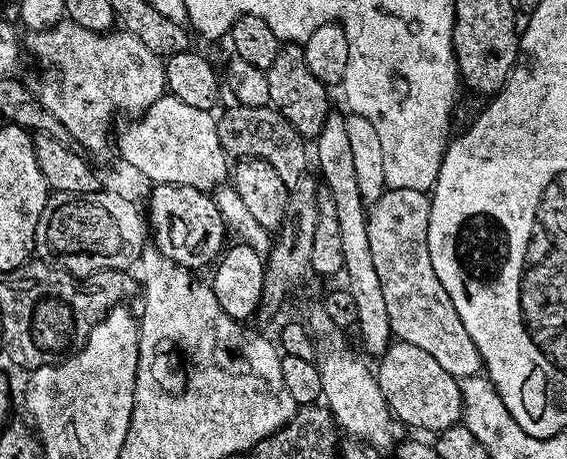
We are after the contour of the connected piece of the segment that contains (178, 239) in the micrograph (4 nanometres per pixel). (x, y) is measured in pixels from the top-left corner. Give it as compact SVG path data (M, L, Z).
M189 186L151 187L152 195L146 206L146 226L150 231L150 242L158 248L162 256L174 260L174 264L185 266L187 270L199 271L199 266L211 267L225 249L226 227L222 212L218 212L215 197L211 193Z

